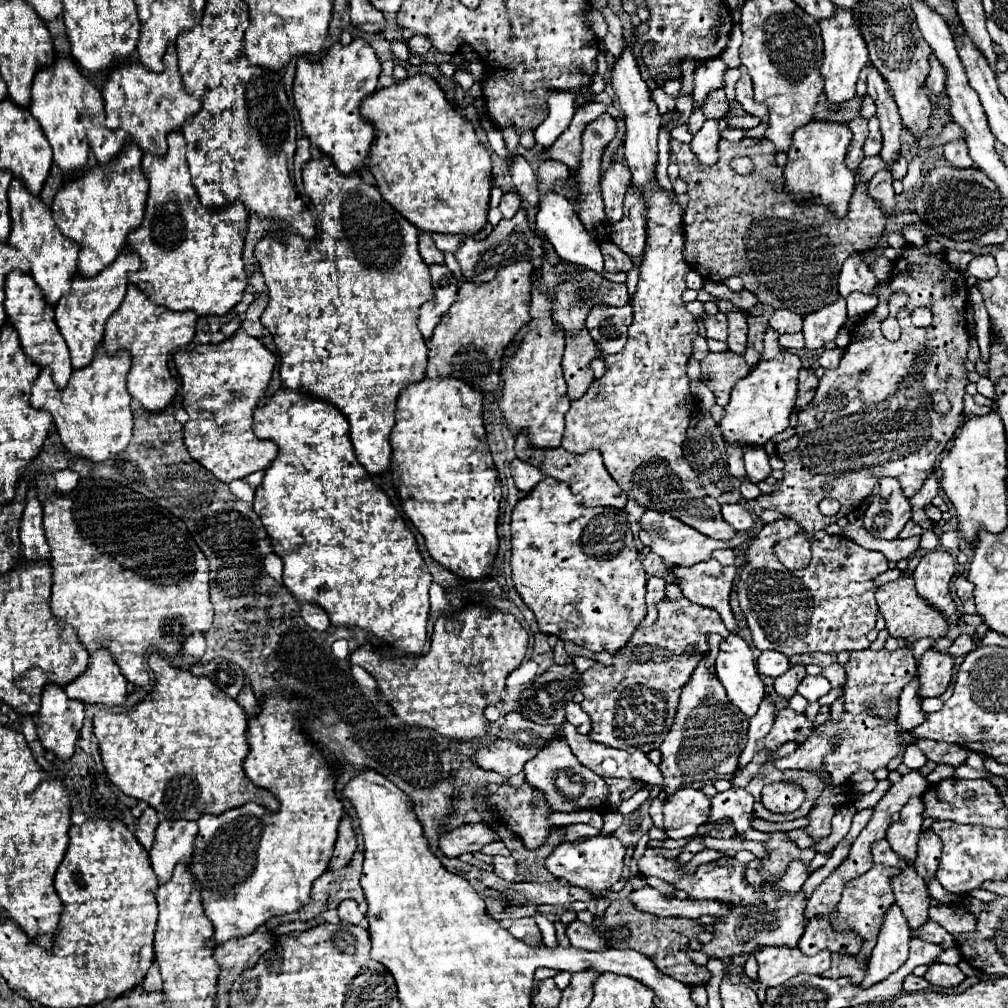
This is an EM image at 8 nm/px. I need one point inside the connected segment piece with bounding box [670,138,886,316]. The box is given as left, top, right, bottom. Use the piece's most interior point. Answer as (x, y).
(788, 254)

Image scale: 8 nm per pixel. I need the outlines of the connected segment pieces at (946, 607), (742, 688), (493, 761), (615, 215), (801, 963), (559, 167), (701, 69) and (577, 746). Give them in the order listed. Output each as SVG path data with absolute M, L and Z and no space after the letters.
M932 550L924 554L912 574L920 598L924 598L932 608L940 610L944 616L956 612L956 604L950 596L950 580L954 576L954 558L946 550Z
M730 634L720 644L716 674L726 688L730 702L752 718L764 698L764 684L756 670L752 648L738 634Z
M510 712L510 714L506 714L502 734L500 734L506 738L496 738L496 740L484 744L482 748L478 748L472 754L472 760L474 760L474 764L478 764L484 770L492 770L492 772L498 772L498 774L510 778L510 776L522 772L524 764L536 756L536 752L540 750L540 736L554 736L554 732L556 732L556 728L552 728L552 726L542 726L542 724L530 722L530 720L524 720L524 716L518 712Z
M614 162L602 178L600 186L602 186L604 204L606 204L606 218L612 224L622 220L622 204L630 182L632 182L632 174L628 166L624 166L622 162Z
M762 948L756 952L758 982L774 988L798 974L822 974L830 968L830 952L804 956L798 948Z
M546 160L546 162L542 162L540 164L540 168L538 168L538 190L540 192L548 192L548 190L552 190L552 186L554 186L554 182L558 180L558 178L568 178L570 174L570 168L566 166L566 164L562 164L562 162L556 162L556 160Z
M712 58L712 60L708 60L696 68L696 72L694 72L694 94L692 94L696 104L702 104L706 100L708 92L726 86L726 80L724 80L726 70L728 70L728 66L720 58Z
M564 722L562 724L564 728L564 736L574 752L574 756L580 760L580 764L584 764L586 768L590 768L592 772L596 772L598 776L614 776L614 778L628 778L628 780L642 780L650 786L662 786L664 778L660 776L660 768L656 764L650 762L650 758L636 750L634 754L628 754L626 750L614 750L614 748L608 748L608 746L602 746L602 744L596 744L592 742L588 736L582 736L576 732L576 728L572 728L572 724Z

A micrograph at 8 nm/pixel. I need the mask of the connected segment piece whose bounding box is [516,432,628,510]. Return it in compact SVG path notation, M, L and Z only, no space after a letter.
M522 432L516 438L516 458L540 468L546 476L552 476L556 480L562 480L570 486L570 490L580 498L582 504L586 506L606 506L606 508L618 508L624 510L628 496L624 496L624 490L614 482L614 478L608 474L608 470L602 464L602 456L598 450L590 450L582 456L570 454L564 448L554 448L554 450L538 450L532 448L528 442L528 436Z

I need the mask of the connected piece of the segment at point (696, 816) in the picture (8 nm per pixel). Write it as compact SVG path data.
M680 788L664 804L664 832L668 838L690 838L710 818L710 798L702 790Z

